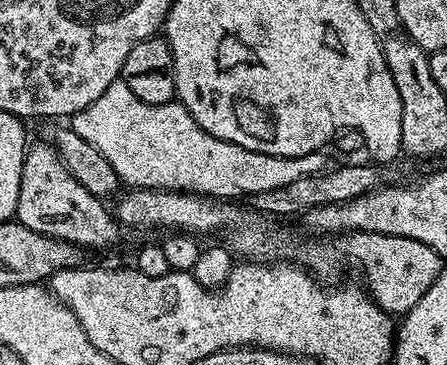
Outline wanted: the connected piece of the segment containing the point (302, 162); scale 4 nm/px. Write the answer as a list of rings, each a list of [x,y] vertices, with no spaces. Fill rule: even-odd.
[[[123,79],[113,82],[97,102],[89,102],[85,110],[70,117],[69,126],[89,146],[97,146],[101,155],[112,165],[119,175],[120,181],[128,189],[152,188],[166,192],[195,192],[198,196],[213,196],[216,198],[250,198],[257,194],[265,194],[265,190],[277,190],[279,186],[289,186],[299,178],[312,176],[324,171],[328,167],[322,151],[304,156],[285,158],[284,156],[270,156],[253,150],[245,150],[245,146],[237,146],[233,142],[225,142],[221,138],[213,138],[197,122],[193,122],[193,114],[185,110],[185,106],[178,102],[149,106],[149,102],[141,102],[129,86],[125,86]]]

